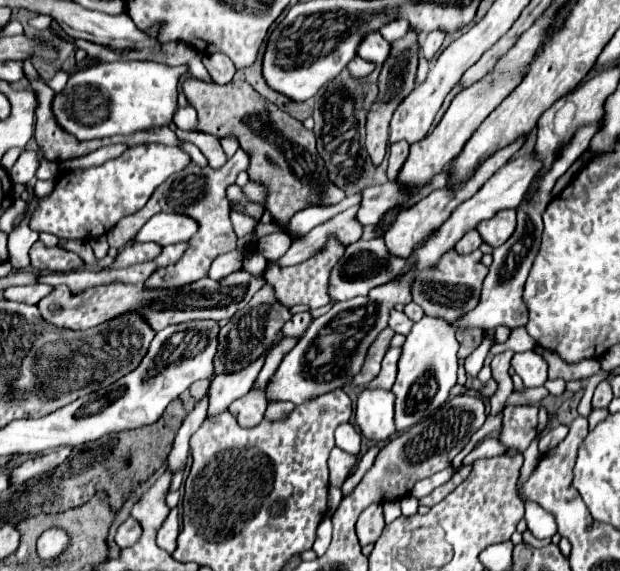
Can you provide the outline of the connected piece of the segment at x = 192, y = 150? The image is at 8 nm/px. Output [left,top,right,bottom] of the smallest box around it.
[180,141,208,167]

